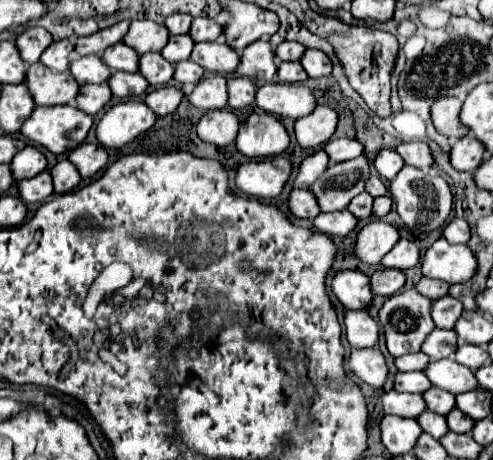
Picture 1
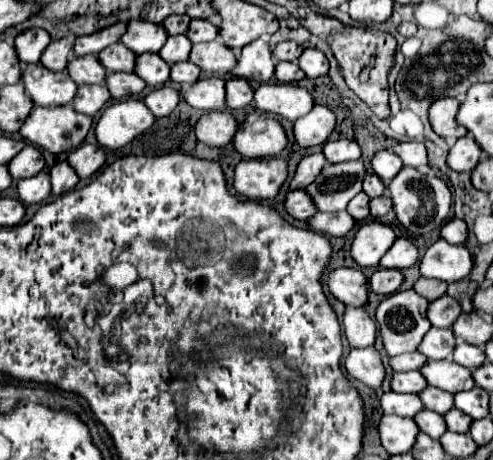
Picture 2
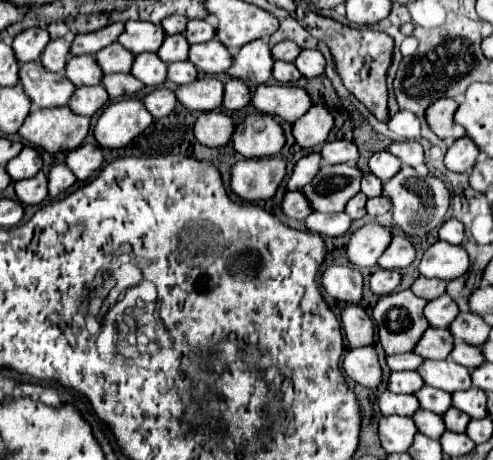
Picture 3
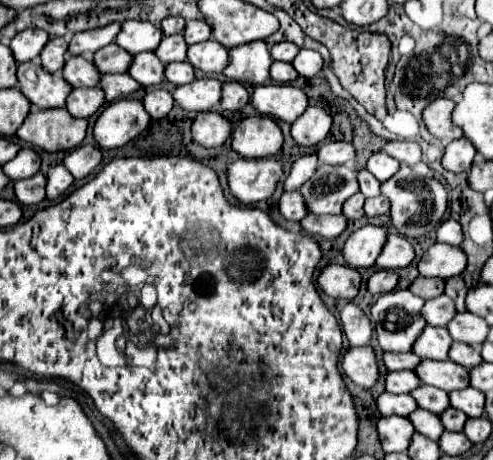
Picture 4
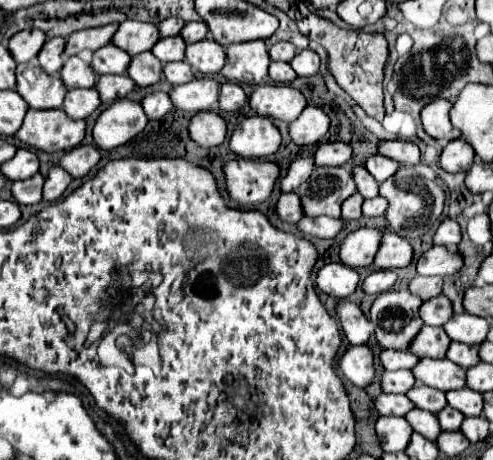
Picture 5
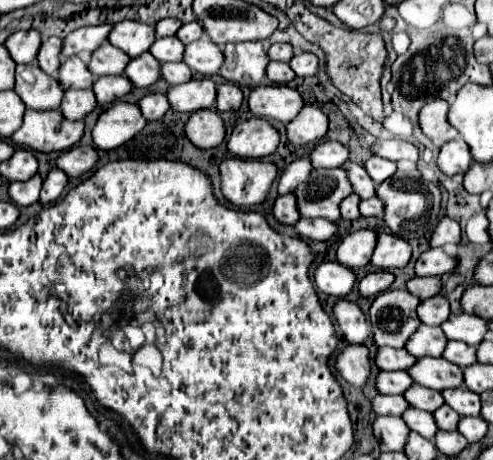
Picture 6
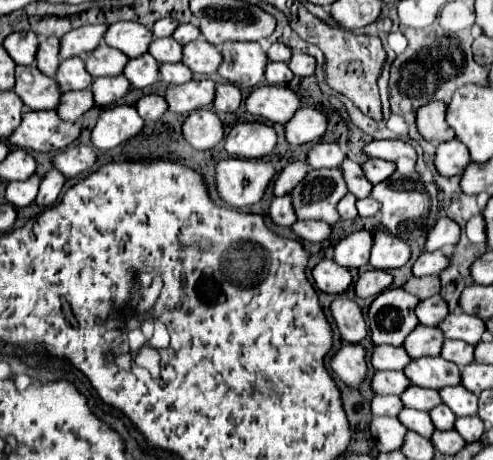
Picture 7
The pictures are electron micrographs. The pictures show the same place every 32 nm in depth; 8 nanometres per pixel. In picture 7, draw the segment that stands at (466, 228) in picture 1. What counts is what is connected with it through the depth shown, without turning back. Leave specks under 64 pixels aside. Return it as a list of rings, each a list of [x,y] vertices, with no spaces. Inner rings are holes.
[[[438,218],[434,228],[428,232],[426,250],[436,250],[446,244],[458,244],[460,240],[460,226],[450,218]]]

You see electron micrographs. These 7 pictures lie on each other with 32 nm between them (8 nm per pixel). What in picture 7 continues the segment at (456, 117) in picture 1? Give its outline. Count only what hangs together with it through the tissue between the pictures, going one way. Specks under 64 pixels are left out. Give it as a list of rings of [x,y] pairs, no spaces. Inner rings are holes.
[[[438,100],[422,106],[416,112],[416,126],[420,134],[436,147],[442,142],[456,138],[456,132],[452,132],[452,128],[448,128],[446,124],[446,104]]]

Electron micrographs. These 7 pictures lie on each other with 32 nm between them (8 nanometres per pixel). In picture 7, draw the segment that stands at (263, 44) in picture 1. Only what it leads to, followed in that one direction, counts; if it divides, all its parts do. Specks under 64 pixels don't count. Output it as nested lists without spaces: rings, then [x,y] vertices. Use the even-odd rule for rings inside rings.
[[[226,42],[222,46],[224,62],[218,68],[222,78],[244,88],[254,88],[264,82],[268,56],[258,42]]]

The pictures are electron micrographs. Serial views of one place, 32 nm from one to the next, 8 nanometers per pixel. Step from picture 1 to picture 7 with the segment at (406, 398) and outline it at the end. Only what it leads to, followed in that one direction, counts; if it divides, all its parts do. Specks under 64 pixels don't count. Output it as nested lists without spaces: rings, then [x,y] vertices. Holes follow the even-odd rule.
[[[374,396],[372,414],[374,416],[398,416],[404,410],[400,396]]]

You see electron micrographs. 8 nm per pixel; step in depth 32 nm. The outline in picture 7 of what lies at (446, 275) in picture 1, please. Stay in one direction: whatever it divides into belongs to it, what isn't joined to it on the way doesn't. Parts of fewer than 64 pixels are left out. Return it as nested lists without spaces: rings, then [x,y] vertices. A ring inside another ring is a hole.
[[[442,250],[436,252],[422,252],[418,256],[418,260],[414,262],[414,276],[432,276],[432,274],[440,274],[444,272],[444,268],[448,268],[448,256]]]

